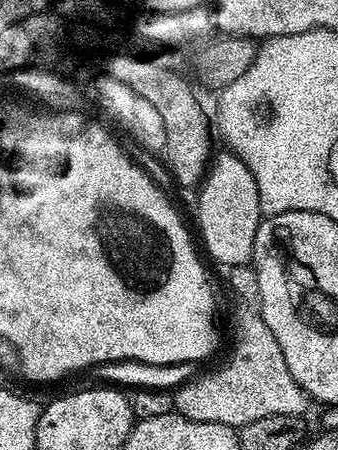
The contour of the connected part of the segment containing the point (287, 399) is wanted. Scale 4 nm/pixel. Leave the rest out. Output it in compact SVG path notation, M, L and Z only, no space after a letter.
M252 266L228 269L229 288L233 291L233 300L237 303L237 325L233 328L233 353L222 368L214 372L205 372L194 380L189 380L178 391L174 391L173 407L178 416L195 422L215 422L226 424L240 430L244 424L259 422L259 418L271 418L275 414L304 417L305 411L311 407L306 392L291 378L291 370L287 370L287 358L283 358L283 350L279 350L279 342L275 342L275 334L263 320L263 306L259 298L259 278Z

